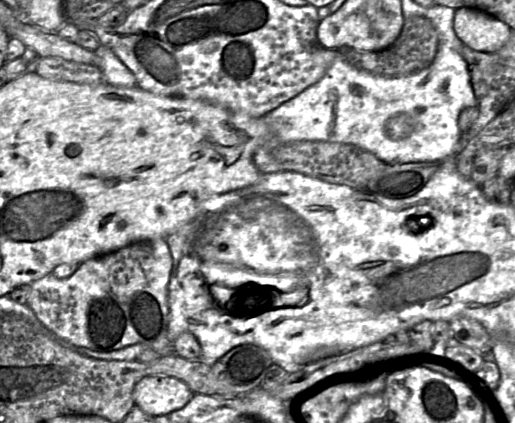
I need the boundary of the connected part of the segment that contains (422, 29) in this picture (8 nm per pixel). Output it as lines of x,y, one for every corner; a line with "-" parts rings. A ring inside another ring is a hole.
421,16
404,18
402,30
390,47
376,52
359,52
339,49
340,54
353,66
372,74
386,77
405,77
427,68
434,60
439,48
439,36
430,20

